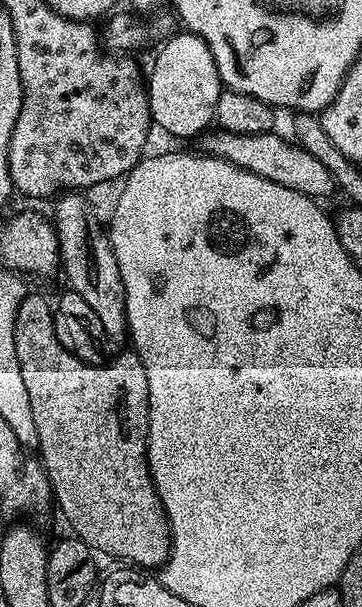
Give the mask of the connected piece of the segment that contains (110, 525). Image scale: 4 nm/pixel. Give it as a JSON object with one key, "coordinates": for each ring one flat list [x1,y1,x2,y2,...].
{"coordinates":[[33,326,33,330,21,330,21,348,17,352,19,358,19,370,23,370,23,382,27,386,27,398,31,398,31,414,35,414,35,430,37,431,37,448,39,459,45,466,45,472,49,476,49,485,53,488,53,500,61,507,67,523,73,527,72,535,76,539,87,542,90,548,98,553,106,552,109,556,118,556,133,566,140,566,145,570,157,570,164,565,169,556,169,520,165,517,165,511,161,505,159,494,153,485,153,479,149,473,149,391,147,390,147,374,136,351,128,350,122,356,110,359,104,364,85,364,68,352,59,342,55,330,45,332,45,326]]}

